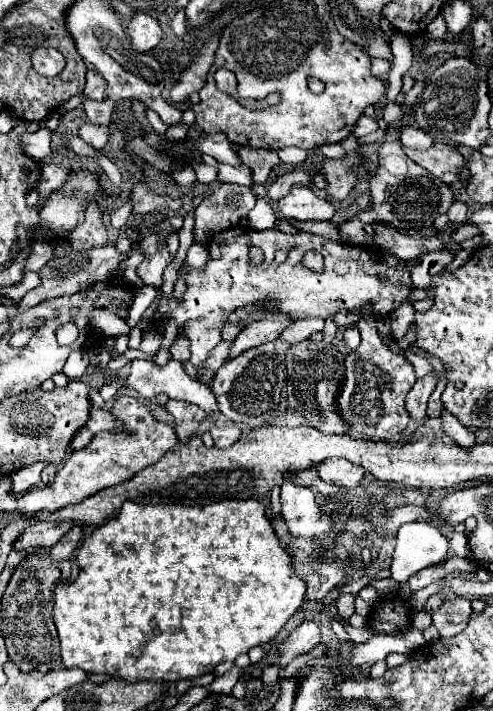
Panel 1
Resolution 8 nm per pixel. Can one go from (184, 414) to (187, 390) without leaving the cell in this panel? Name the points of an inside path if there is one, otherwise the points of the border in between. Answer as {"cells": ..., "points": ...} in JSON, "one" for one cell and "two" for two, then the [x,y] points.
{"cells":"two","points":[[170,399],[195,404],[198,408],[203,409],[209,417]]}

